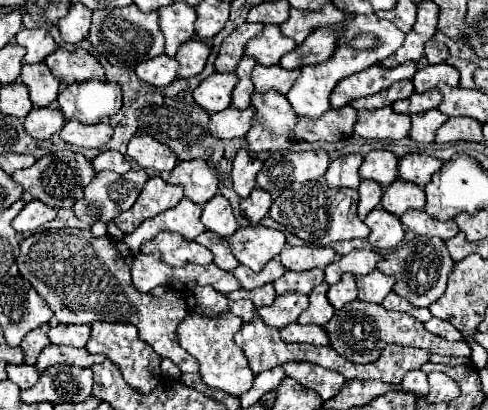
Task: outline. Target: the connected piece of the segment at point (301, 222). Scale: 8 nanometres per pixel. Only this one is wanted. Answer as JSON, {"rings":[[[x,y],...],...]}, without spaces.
{"rings":[[[319,180],[297,184],[295,188],[285,190],[273,202],[269,214],[275,222],[285,226],[285,230],[305,240],[309,246],[329,246],[331,242],[337,242],[337,240],[369,236],[369,228],[357,216],[357,190],[345,190],[345,188],[333,190]]]}

